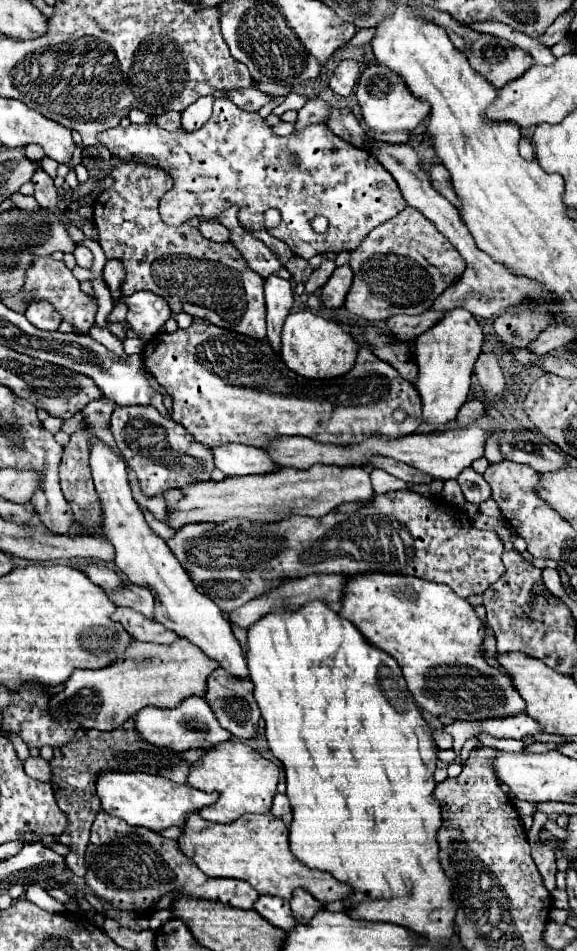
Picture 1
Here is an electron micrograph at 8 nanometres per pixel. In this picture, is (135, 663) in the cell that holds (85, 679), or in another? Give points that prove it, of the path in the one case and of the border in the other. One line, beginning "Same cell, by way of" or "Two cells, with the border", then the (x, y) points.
Same cell, by way of (110, 673)

